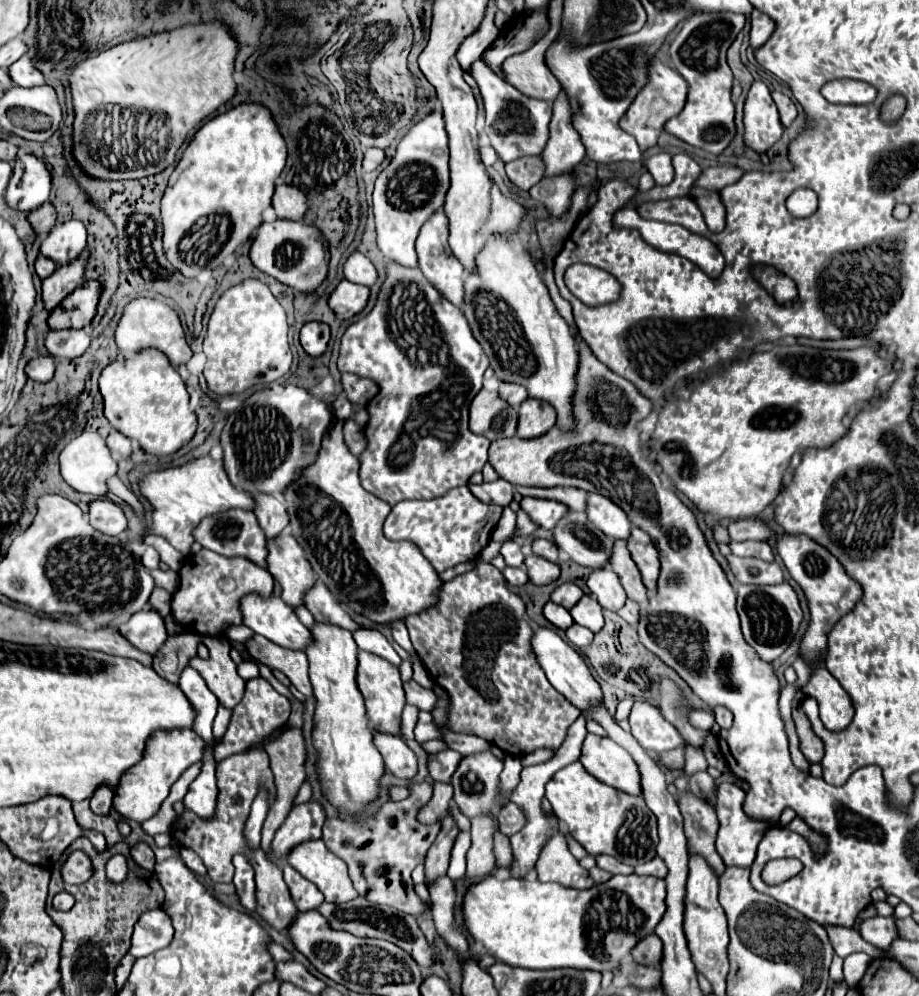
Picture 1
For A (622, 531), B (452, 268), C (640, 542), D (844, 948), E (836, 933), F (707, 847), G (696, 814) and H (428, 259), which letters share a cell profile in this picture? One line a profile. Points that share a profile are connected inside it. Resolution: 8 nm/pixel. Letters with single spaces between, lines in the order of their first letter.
A
B H
C
D E
F G

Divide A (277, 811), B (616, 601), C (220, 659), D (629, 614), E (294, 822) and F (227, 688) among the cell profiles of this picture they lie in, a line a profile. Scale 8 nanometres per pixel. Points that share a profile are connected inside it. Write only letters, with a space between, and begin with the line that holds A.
A
B
C F
D
E

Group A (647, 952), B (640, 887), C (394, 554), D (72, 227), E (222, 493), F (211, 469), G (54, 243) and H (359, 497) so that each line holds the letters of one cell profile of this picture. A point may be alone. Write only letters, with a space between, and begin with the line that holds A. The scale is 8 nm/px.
A
B
C H
D G
E F

